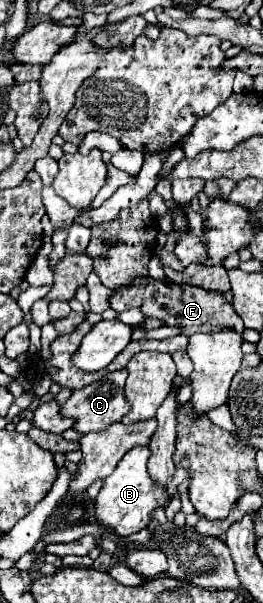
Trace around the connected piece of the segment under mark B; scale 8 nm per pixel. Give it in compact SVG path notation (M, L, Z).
M133 448L123 456L123 460L117 464L115 472L103 480L103 486L95 498L95 516L101 524L115 530L119 536L131 536L133 532L139 532L147 526L149 514L153 508L167 506L169 494L165 486L155 484L149 478L147 472L147 460L149 450L147 448Z

